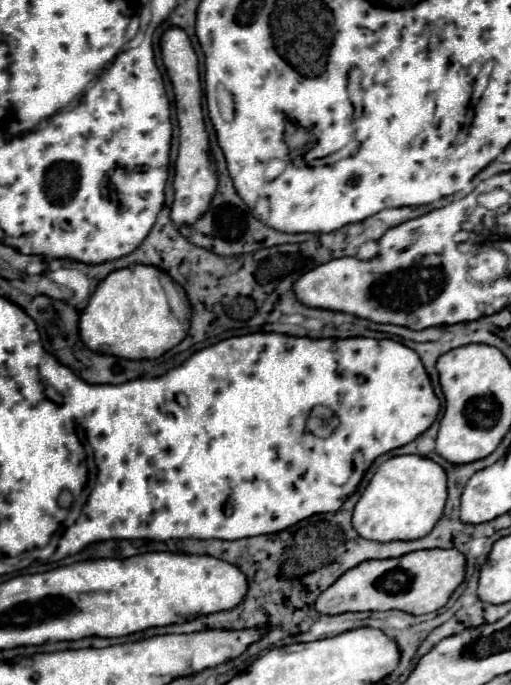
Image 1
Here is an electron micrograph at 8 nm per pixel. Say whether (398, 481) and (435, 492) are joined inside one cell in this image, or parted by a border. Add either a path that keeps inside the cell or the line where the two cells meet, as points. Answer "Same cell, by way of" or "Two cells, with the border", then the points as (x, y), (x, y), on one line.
Same cell, by way of (414, 490)

